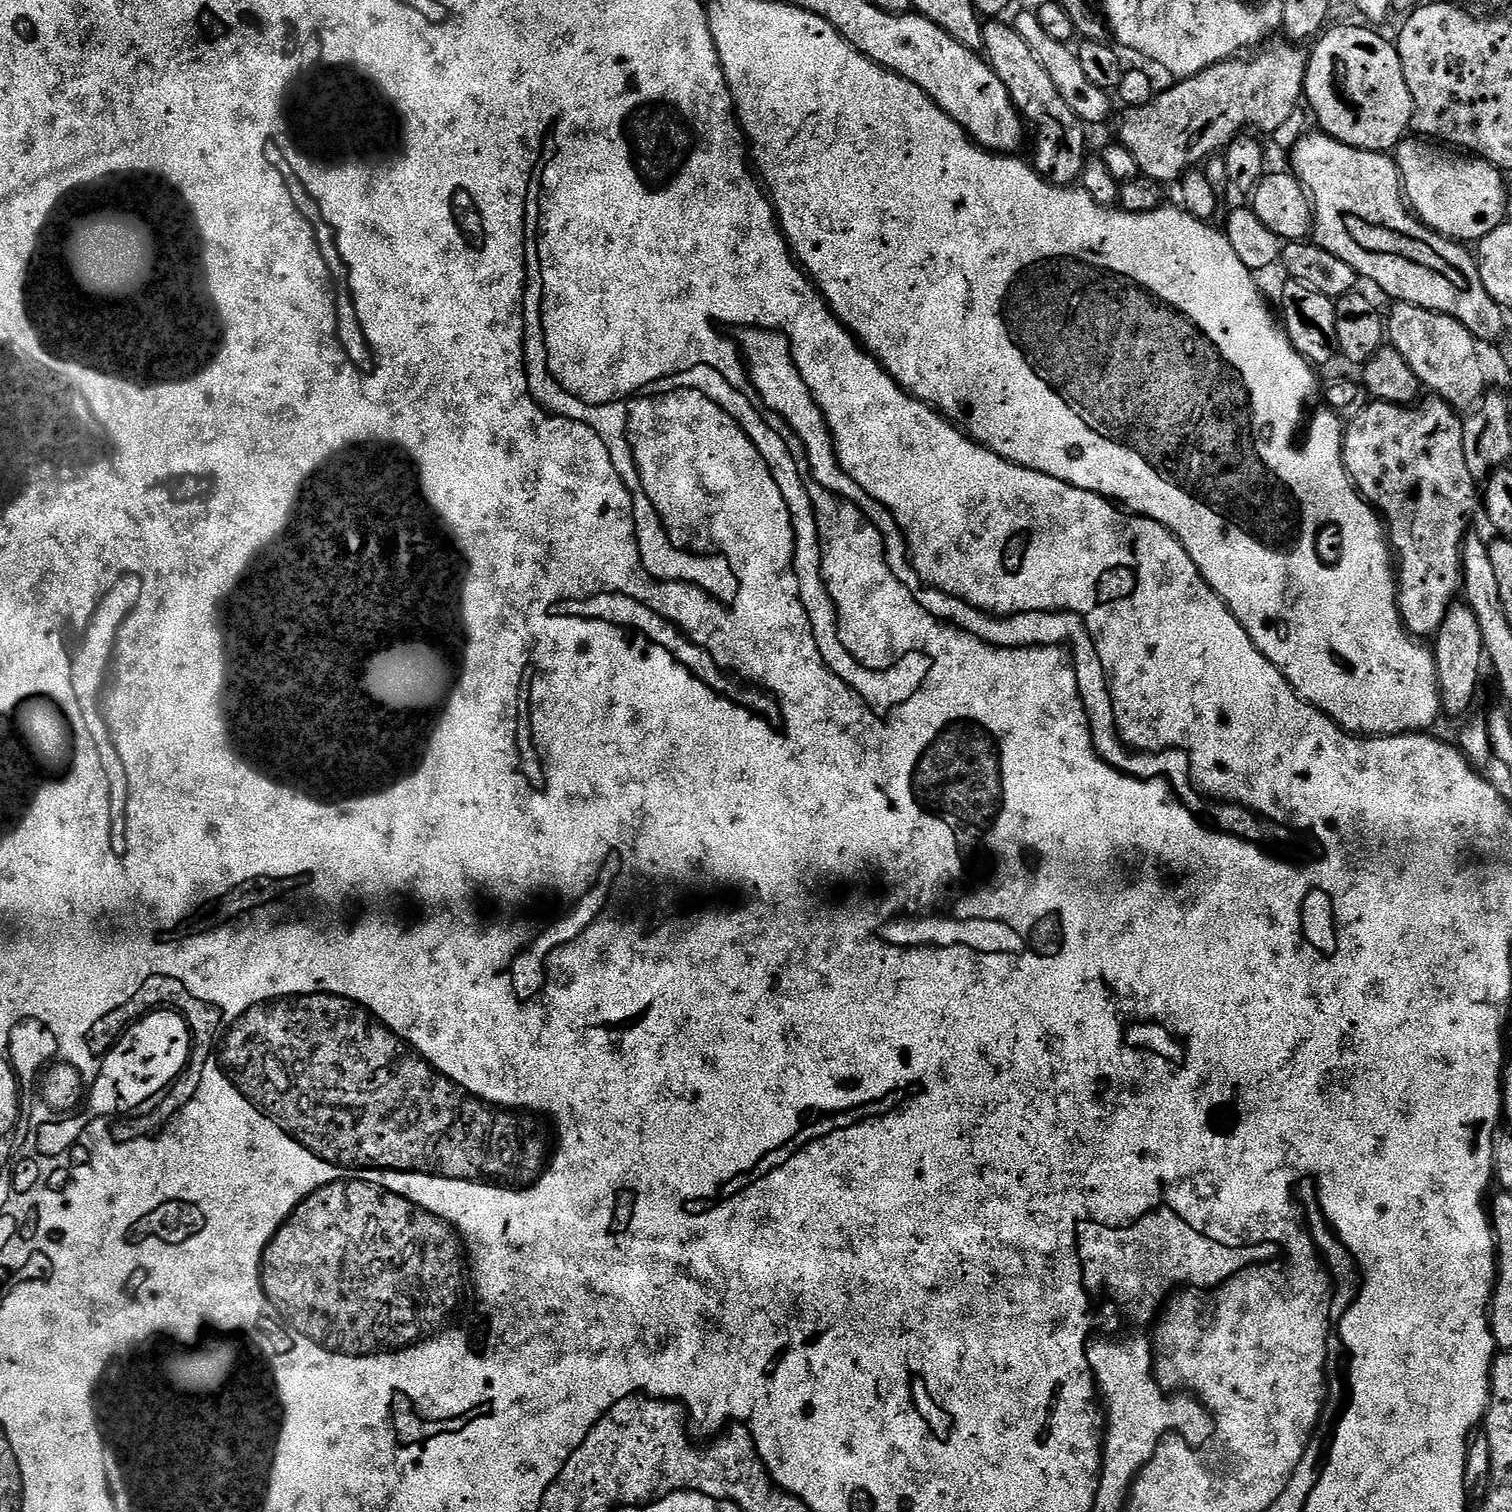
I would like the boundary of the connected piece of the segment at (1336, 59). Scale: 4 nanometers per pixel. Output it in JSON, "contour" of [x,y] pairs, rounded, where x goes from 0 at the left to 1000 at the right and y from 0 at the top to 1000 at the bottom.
{"contour":[[[889,16],[887,19],[879,18],[870,27],[870,32],[867,32],[866,34],[866,47],[865,52],[862,54],[862,62],[864,69],[870,73],[874,82],[872,84],[877,86],[878,89],[884,91],[894,98],[918,102],[928,91],[929,87],[932,87],[935,69],[933,57],[930,54],[927,38],[923,28],[920,26],[912,24],[909,18],[901,18],[899,19],[897,16]]]}

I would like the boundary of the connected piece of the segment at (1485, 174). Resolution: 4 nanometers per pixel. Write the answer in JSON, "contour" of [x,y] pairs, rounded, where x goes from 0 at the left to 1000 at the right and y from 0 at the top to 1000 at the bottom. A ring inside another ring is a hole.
{"contour":[[[955,97],[947,97],[950,98],[940,99],[931,109],[928,109],[927,124],[933,137],[945,150],[956,156],[966,160],[979,160],[997,143],[995,114],[985,106],[974,104]]]}

